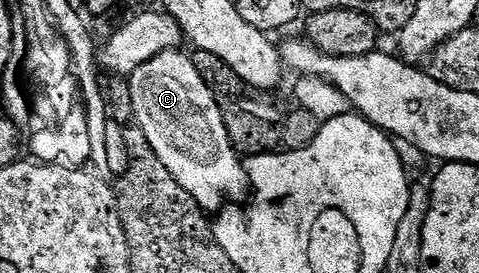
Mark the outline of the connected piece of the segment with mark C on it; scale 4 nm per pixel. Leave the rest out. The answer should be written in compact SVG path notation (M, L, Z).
M183 50L157 54L157 58L145 62L145 66L131 73L129 83L135 115L134 123L145 134L157 158L165 162L165 170L169 170L169 174L177 178L180 186L199 203L200 208L215 214L228 202L242 201L239 199L243 195L243 199L248 195L249 181L244 161L240 153L235 151L233 142L225 130L223 115L217 106L215 95L211 93L211 87L201 78L190 55L186 56Z

